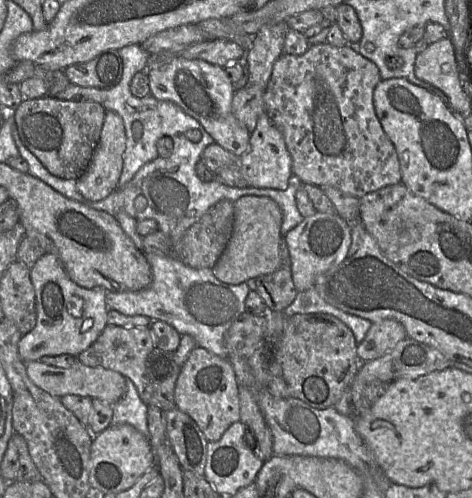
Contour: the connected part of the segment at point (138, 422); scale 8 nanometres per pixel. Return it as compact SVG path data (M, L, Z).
M125 379L125 393L113 405L113 418L111 424L129 424L149 438L147 420L148 405L145 404L133 382Z

